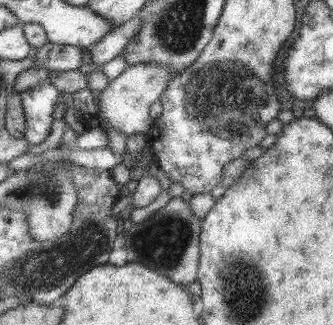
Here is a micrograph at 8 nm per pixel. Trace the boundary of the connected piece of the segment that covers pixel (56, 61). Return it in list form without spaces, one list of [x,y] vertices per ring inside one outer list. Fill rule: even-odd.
[[[48,40],[35,50],[33,57],[35,67],[44,67],[49,72],[78,70],[81,58],[82,52],[79,48],[67,44],[54,44]]]

